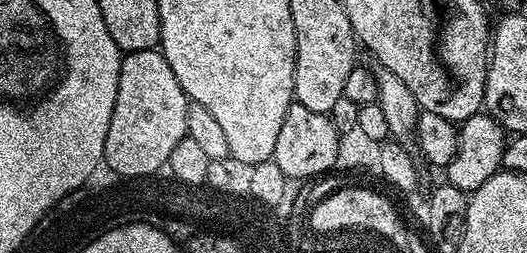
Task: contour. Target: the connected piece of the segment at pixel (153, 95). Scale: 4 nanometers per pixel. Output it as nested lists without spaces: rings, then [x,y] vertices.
[[[157,49],[128,52],[121,60],[119,77],[121,95],[117,95],[113,127],[109,127],[109,163],[117,171],[143,171],[147,177],[153,177],[168,164],[171,149],[189,134],[187,109],[191,100]]]

